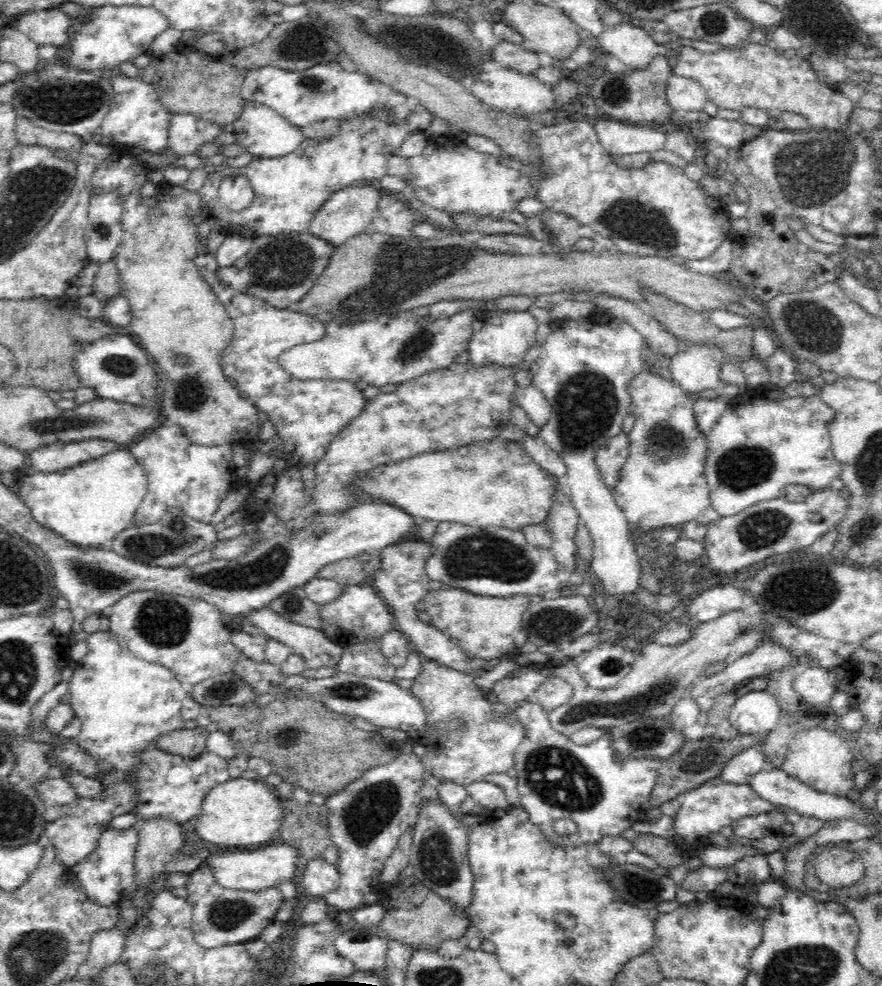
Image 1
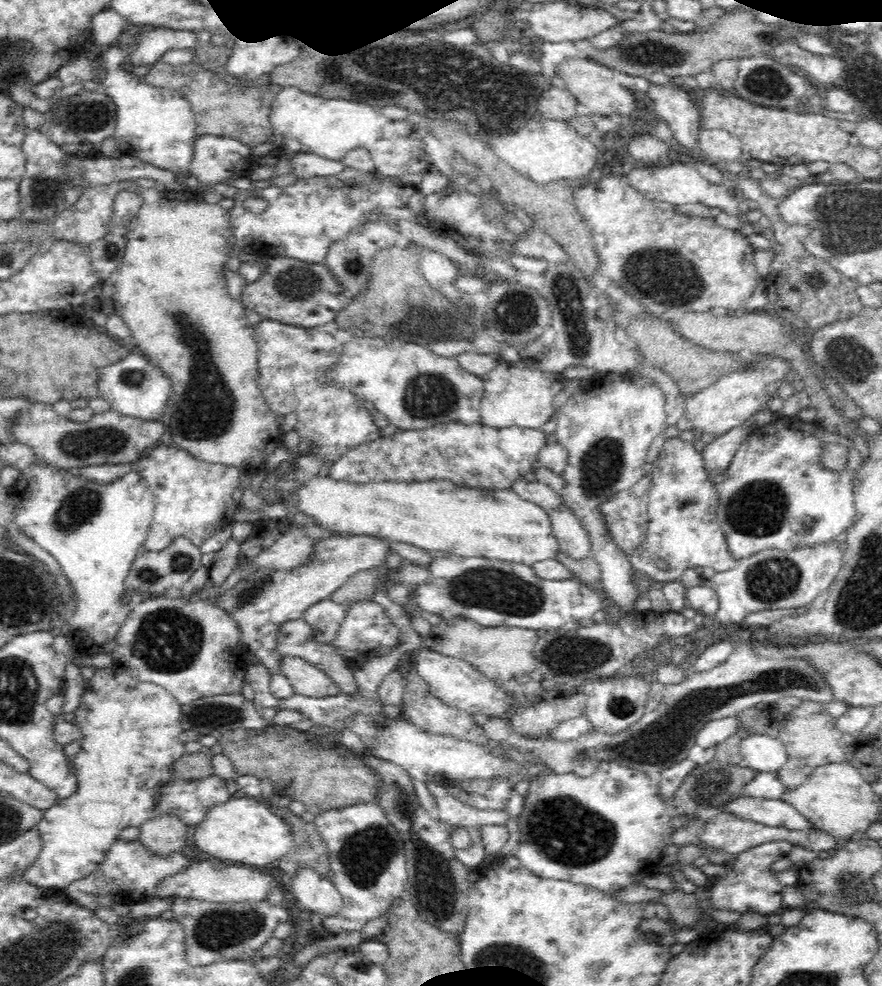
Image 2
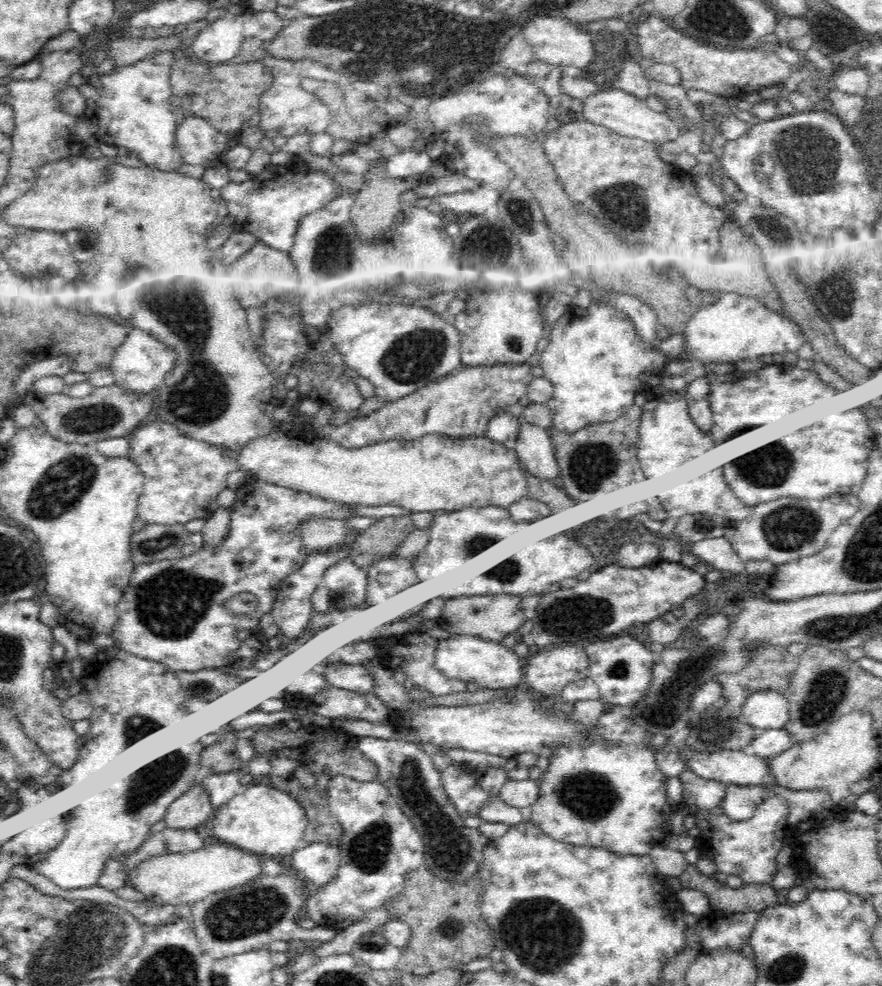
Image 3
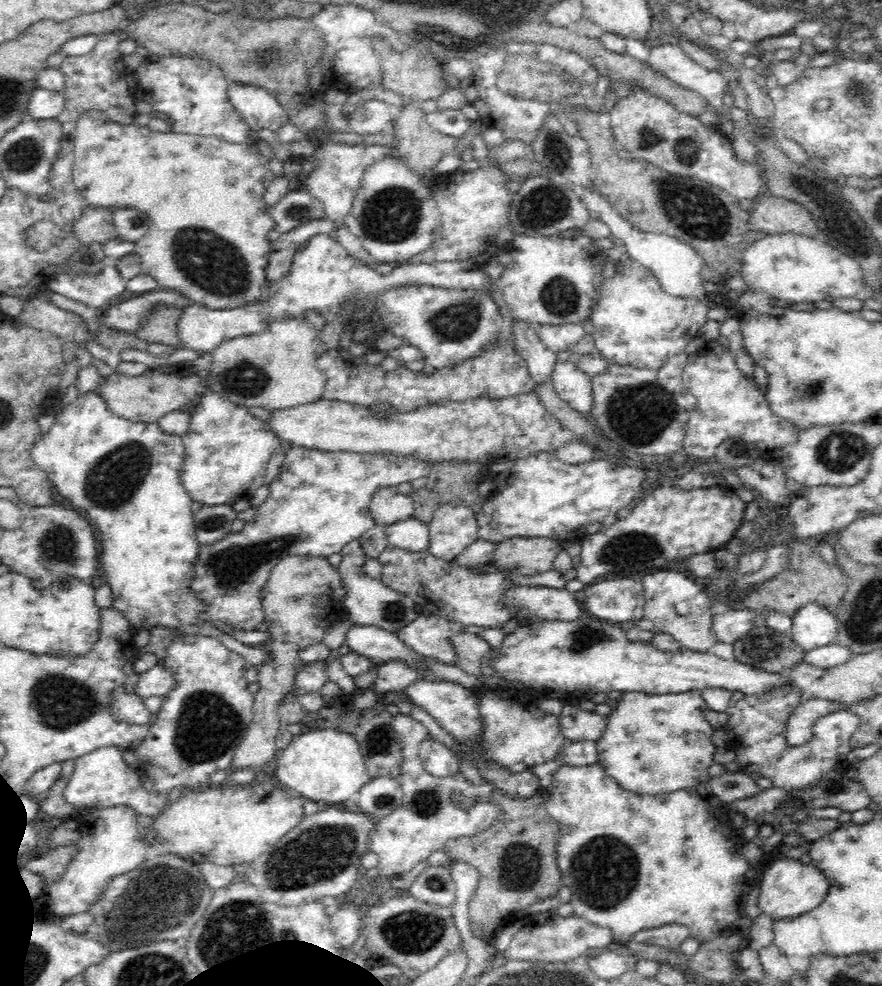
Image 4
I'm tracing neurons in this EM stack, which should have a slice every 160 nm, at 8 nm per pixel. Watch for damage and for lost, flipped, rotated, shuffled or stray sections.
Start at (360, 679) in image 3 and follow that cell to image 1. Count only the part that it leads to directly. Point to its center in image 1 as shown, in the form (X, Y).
(314, 647)

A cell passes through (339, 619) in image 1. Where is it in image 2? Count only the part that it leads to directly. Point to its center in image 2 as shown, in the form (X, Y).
(368, 631)

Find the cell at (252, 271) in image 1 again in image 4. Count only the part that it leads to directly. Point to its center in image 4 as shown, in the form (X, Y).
(283, 252)

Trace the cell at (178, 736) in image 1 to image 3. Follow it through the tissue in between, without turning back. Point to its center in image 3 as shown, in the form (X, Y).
(222, 757)

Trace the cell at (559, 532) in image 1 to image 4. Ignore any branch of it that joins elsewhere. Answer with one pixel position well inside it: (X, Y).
(572, 386)

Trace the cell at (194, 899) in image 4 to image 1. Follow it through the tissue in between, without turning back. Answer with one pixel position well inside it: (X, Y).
(32, 939)

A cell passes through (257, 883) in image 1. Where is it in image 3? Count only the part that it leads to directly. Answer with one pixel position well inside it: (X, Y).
(184, 878)

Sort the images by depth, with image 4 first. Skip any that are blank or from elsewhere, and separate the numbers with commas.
4, 3, 2, 1

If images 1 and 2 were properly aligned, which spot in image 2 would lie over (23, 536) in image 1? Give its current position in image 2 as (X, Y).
(28, 556)

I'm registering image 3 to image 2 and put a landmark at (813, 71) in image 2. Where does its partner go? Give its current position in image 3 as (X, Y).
(755, 1)

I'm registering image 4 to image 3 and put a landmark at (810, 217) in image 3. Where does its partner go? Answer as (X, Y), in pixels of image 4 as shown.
(862, 158)

